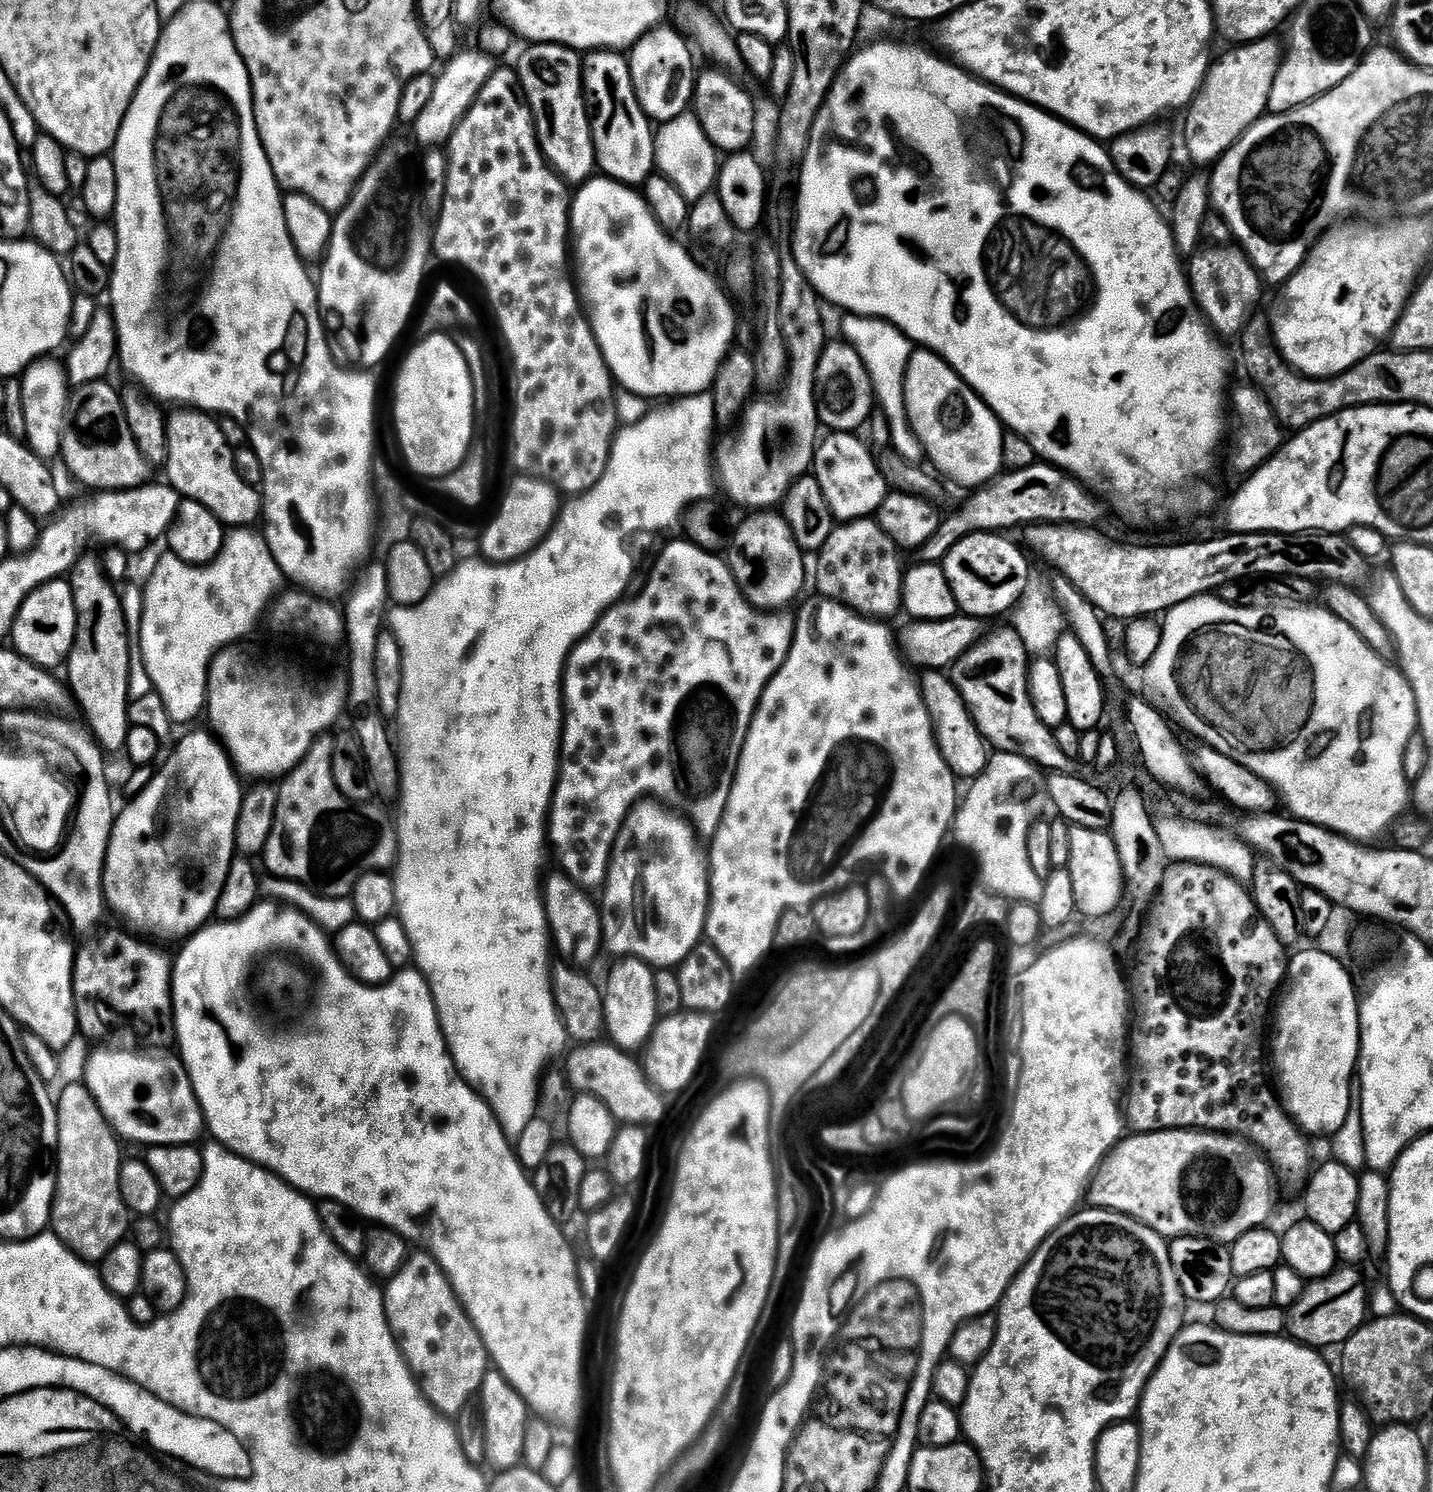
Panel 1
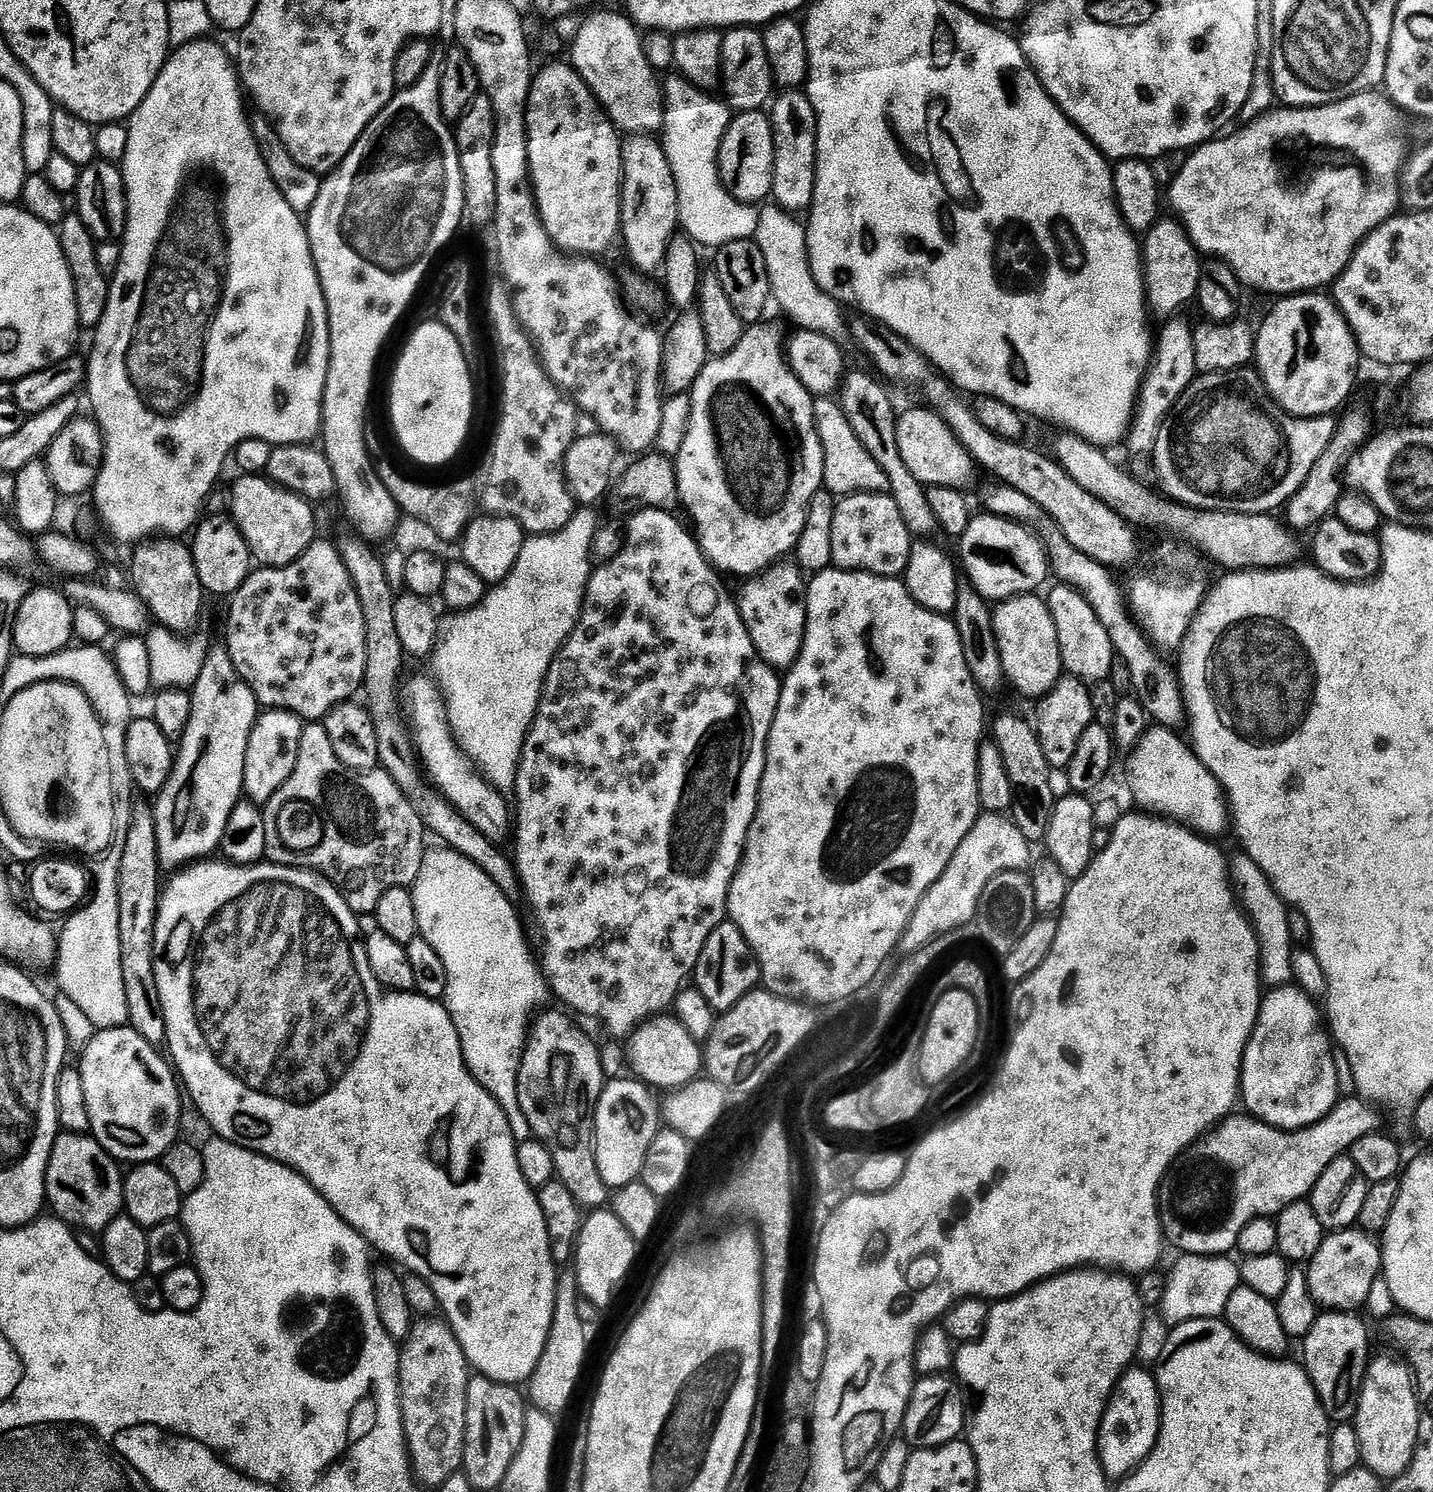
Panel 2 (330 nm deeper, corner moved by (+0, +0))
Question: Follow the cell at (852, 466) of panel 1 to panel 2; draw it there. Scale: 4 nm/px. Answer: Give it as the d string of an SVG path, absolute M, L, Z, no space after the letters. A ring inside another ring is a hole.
M820 398L812 405L818 438L822 442L822 458L824 459L823 487L837 498L853 496L855 492L888 492L888 478L882 466L870 456L870 450L858 442L858 434L854 434L854 426L846 418L839 403L832 398Z

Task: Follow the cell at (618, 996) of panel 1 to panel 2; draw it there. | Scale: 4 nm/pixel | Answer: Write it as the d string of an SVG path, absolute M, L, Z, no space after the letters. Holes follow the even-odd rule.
M661 1014L650 1019L643 1027L636 1030L631 1037L630 1043L630 1068L637 1077L653 1089L668 1088L667 1090L681 1090L697 1079L702 1072L702 1048L690 1034L686 1034L686 1026L668 1014Z

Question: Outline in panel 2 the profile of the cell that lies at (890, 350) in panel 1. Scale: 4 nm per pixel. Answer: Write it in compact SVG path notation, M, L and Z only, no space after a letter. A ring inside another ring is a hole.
M775 202L765 203L758 211L758 230L754 239L758 250L762 250L762 258L766 258L766 274L770 274L775 307L780 307L796 323L797 329L840 338L846 332L846 320L844 324L840 317L841 305L818 286L808 256L808 230L796 220L799 219L793 213Z

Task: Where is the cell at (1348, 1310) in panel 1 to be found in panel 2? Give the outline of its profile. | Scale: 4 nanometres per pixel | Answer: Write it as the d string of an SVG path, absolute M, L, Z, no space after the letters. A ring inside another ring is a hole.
M1359 1227L1332 1230L1325 1235L1318 1254L1307 1265L1310 1294L1324 1310L1352 1312L1360 1310L1372 1296L1372 1287L1382 1276L1382 1248L1375 1235Z

